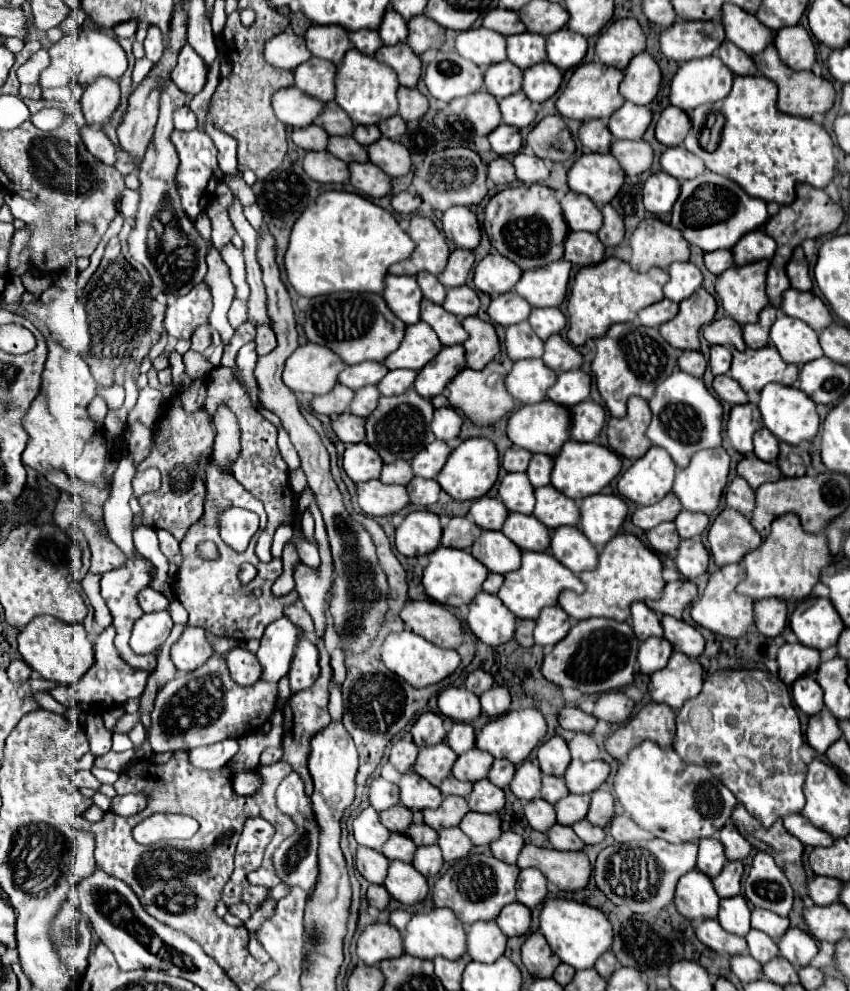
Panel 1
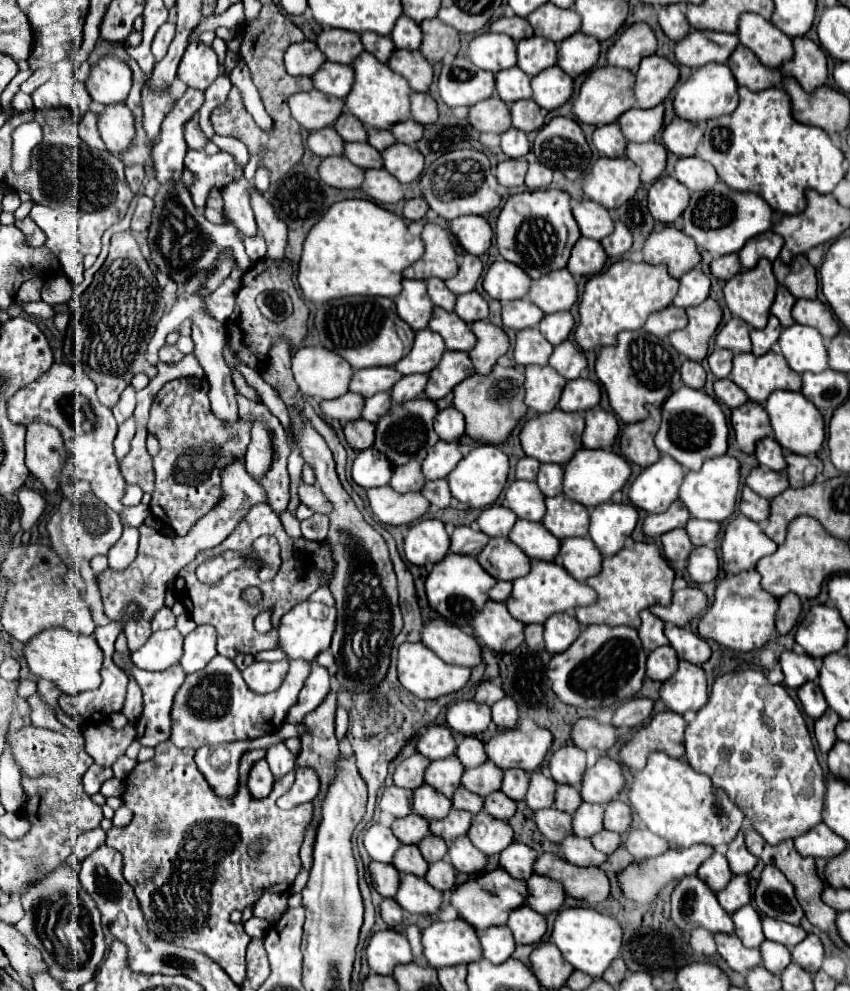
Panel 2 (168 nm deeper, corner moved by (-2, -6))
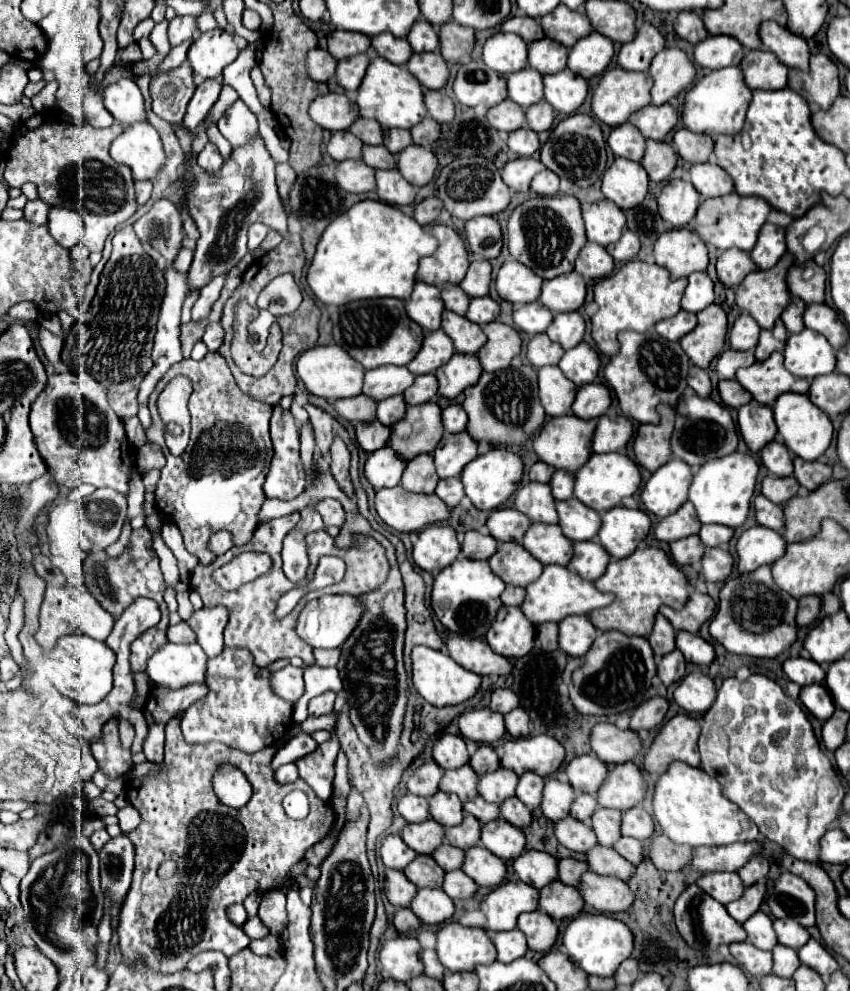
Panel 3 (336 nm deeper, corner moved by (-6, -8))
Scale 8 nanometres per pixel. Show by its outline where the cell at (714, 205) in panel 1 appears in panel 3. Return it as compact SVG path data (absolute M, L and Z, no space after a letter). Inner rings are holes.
M733 191L733 193L723 195L723 197L705 199L699 205L695 221L699 225L701 239L705 243L715 245L719 251L725 251L725 249L731 249L731 247L739 247L743 251L751 251L755 247L759 229L767 221L769 211L771 211L771 207L769 207L769 203L765 199L761 199L761 197L743 197L743 195L737 195Z

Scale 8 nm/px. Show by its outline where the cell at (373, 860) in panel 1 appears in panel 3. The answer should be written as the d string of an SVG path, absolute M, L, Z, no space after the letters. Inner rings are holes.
M395 869L385 871L385 895L389 903L393 903L395 907L409 907L415 893L417 887L405 877L403 871L395 871Z

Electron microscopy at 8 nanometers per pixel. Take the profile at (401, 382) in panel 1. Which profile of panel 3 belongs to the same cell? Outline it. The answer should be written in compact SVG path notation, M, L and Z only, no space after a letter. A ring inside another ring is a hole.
M419 375L415 379L415 383L403 393L407 405L419 405L419 403L427 403L433 401L439 393L439 383L435 375Z

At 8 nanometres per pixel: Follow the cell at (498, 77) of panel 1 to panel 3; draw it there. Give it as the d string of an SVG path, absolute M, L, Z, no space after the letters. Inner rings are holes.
M521 69L507 75L507 89L509 99L527 109L543 99L543 75L533 69Z

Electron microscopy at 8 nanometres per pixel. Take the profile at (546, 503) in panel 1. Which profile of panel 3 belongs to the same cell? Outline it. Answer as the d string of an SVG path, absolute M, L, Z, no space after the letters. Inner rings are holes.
M575 497L567 501L557 501L557 513L561 519L559 525L563 529L563 535L571 541L591 541L599 531L601 515Z

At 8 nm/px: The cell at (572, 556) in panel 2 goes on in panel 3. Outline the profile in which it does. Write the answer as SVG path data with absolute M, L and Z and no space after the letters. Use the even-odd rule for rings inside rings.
M581 541L575 543L575 555L569 563L571 569L575 569L583 579L587 581L597 581L609 565L611 557L607 557L607 551L603 545L595 541Z

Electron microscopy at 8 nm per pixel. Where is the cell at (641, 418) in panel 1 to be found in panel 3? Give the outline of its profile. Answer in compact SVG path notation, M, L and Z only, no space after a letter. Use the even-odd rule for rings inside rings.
M659 405L661 423L659 425L641 425L635 437L635 459L639 465L651 473L665 465L671 459L671 433L675 425L675 409L669 405Z

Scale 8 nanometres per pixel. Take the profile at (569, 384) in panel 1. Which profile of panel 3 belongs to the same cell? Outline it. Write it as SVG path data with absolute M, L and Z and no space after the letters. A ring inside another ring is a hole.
M587 383L579 387L573 413L583 419L597 419L601 417L611 405L611 393L603 383Z

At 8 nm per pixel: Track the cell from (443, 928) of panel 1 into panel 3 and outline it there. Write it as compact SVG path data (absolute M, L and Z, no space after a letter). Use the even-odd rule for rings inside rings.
M445 923L437 933L437 955L449 971L473 971L475 965L487 965L497 959L495 945L485 929Z

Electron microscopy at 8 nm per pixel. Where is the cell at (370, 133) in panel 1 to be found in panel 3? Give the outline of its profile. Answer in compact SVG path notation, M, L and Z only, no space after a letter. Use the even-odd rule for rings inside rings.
M385 129L385 147L397 155L407 145L411 145L411 133L407 129Z

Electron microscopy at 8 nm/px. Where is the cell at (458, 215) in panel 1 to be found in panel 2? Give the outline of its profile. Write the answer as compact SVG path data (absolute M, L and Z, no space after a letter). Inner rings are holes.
M457 217L451 221L451 233L457 237L459 245L471 255L483 255L491 247L493 231L483 217Z

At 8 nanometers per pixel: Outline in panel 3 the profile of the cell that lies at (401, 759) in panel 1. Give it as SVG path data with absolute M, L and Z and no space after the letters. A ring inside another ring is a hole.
M435 761L425 763L421 769L417 769L413 773L413 777L409 779L409 793L415 793L419 797L431 797L439 791L439 781L443 777L443 769L439 765L435 765Z

